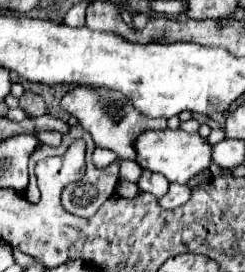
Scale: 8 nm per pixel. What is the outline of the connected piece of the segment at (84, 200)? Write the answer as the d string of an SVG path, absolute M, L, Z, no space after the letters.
M85 137L87 143L87 173L79 183L67 185L61 193L61 205L65 211L77 217L91 217L95 211L115 193L119 181L119 163L111 163L105 169L95 169L91 163L91 151L95 149L91 137Z

